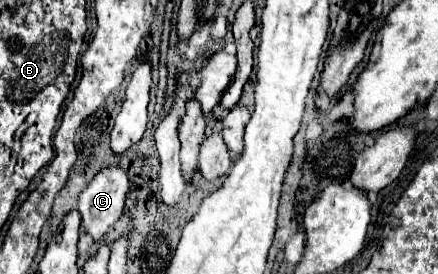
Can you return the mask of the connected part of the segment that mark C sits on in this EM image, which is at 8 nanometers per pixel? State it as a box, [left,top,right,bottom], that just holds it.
[79,165,129,241]

